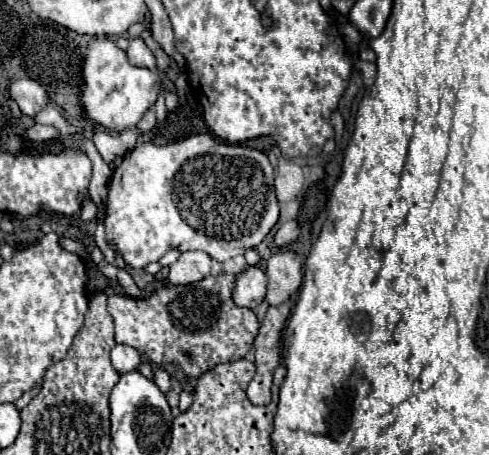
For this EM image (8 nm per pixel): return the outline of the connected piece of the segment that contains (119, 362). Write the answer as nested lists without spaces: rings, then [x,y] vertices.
[[[117,344],[117,346],[111,350],[111,362],[113,362],[113,368],[115,368],[119,374],[125,374],[125,372],[133,372],[133,370],[139,368],[141,356],[139,356],[139,352],[137,352],[135,348]]]

